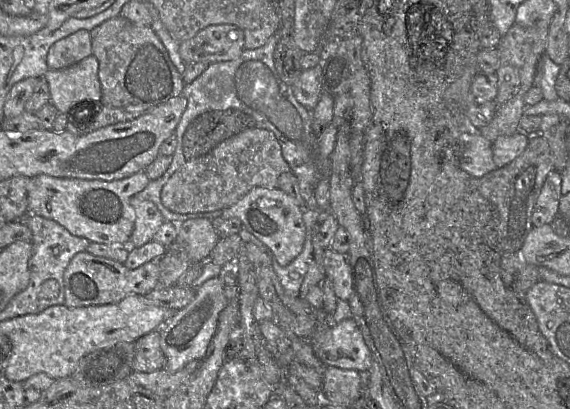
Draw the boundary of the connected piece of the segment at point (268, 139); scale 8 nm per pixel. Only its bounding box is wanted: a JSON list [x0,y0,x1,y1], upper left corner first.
[161,128,290,214]

